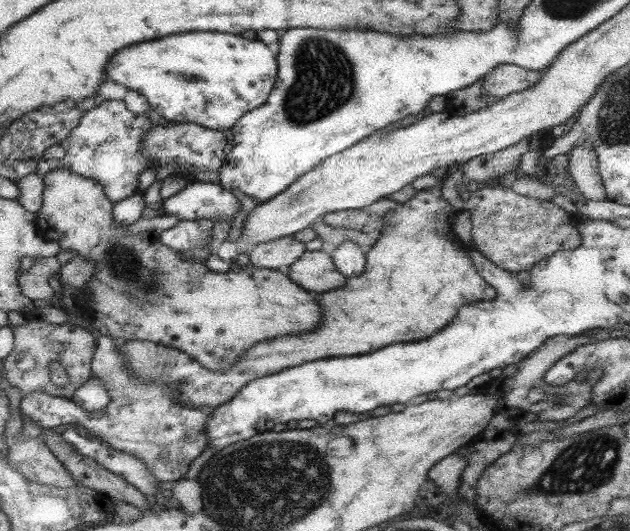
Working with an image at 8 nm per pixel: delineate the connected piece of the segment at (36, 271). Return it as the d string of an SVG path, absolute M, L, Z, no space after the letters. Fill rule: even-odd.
M38 257L31 267L18 274L18 284L21 294L29 300L43 300L53 297L54 293L49 288L48 278L58 276L61 264L55 257Z

